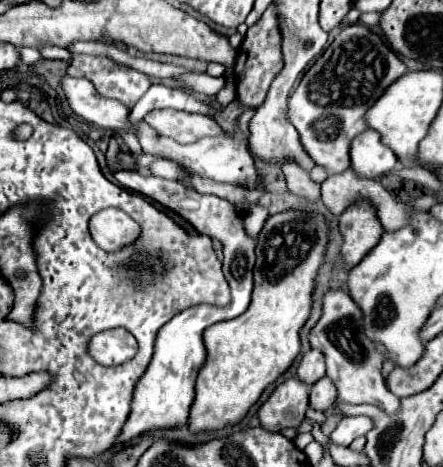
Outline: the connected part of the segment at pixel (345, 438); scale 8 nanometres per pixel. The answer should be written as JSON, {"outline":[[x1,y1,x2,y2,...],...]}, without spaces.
{"outline":[[350,416,350,418,342,418,342,422,338,424,338,428,330,434,330,438,340,444,340,446,348,446,354,438,364,436,370,432,370,426,374,426,374,422,370,422,370,418,366,416]]}

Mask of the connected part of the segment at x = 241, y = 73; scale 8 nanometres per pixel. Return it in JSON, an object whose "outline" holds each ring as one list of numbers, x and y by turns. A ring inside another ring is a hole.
{"outline":[[270,6,264,12,264,16,254,26,248,28,248,32,238,48,238,56,236,56,236,64,234,64,238,100,246,108,258,108,268,94,270,82,282,70,282,66,284,66,284,62,282,62,282,50,280,50,280,30,278,30,278,22,276,22,276,10,274,10,274,6]]}

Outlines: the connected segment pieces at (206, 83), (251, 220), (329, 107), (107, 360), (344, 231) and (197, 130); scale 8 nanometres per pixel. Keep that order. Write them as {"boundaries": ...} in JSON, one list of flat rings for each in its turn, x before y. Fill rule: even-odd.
{"boundaries":[[[180,74,180,76,174,76,176,82,188,86,190,90,198,92,198,94,204,94,204,96,216,96,222,86,224,86,224,80,222,78,212,78,208,74]],[[252,206,252,208,246,212,246,216,244,216,246,232,248,232,252,238,256,238,256,236,260,234,266,218,268,218,268,210,266,210,266,208,262,208,262,206]],[[356,22,346,26,302,76,298,88,288,98,290,120,308,156,316,166,322,166,328,176,340,174,350,166,350,140,368,128,364,122,366,110,382,96,386,86,404,72,404,62,384,44,384,40]],[[126,328,104,330,90,340,90,356,104,366,130,360,136,354,136,348,136,338]],[[368,202,352,204,338,220,338,230,344,238,340,254,344,268,354,268,378,242,384,234,382,224,376,218,376,210]],[[173,108,152,110,146,114,144,120,160,134,170,136,182,144,190,144,204,136,216,136,222,132,222,128,208,116,190,114]]]}

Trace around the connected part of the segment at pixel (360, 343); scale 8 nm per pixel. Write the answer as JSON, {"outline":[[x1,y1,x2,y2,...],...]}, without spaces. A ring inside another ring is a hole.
{"outline":[[330,288,322,296,322,316,308,332,308,342,314,350,320,350,324,354,326,376,338,388,338,400,352,404,374,404,380,410,386,410,386,414,394,414,394,410,398,410,400,398,390,394,380,376,384,348,364,336,362,312,342,288]]}

